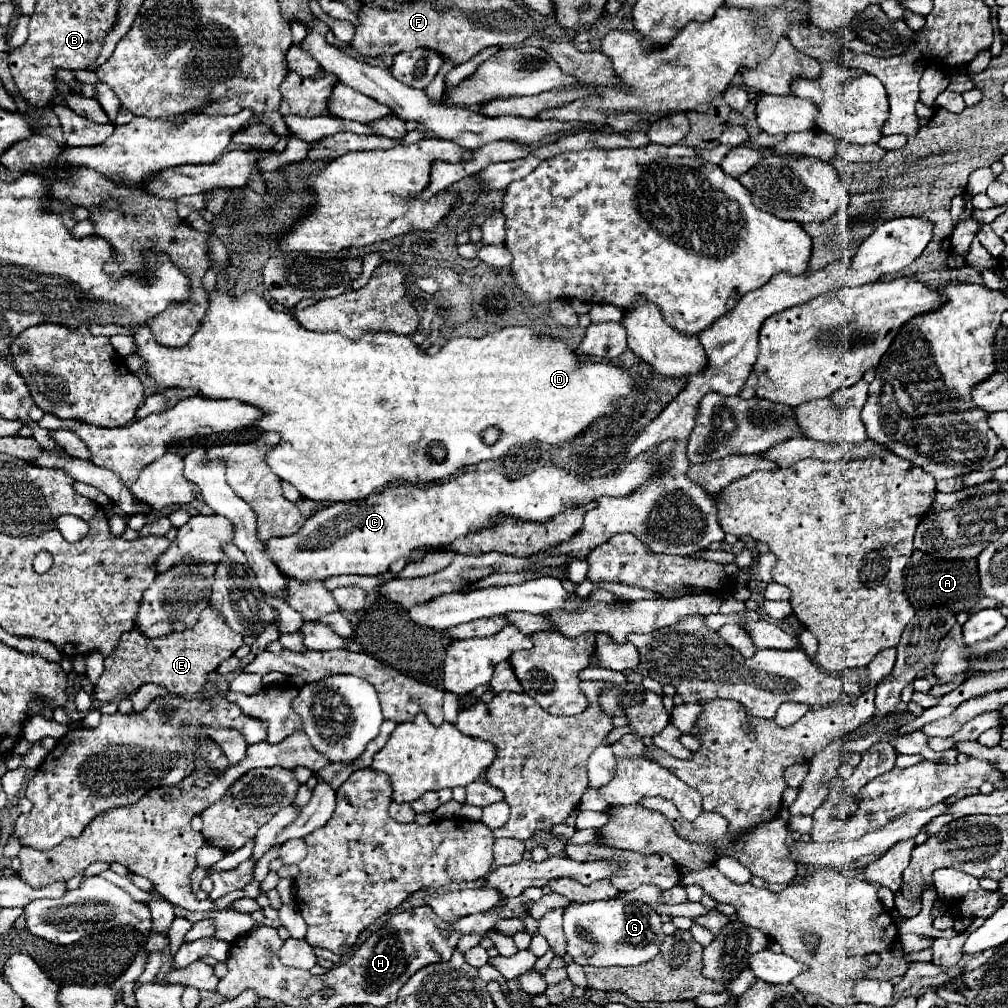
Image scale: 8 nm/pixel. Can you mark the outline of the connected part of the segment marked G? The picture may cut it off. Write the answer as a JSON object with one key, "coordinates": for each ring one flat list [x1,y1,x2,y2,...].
{"coordinates":[[622,897,608,901,570,903,564,911,566,951,580,965,640,965,652,959,664,941,660,915,642,901,626,901]]}

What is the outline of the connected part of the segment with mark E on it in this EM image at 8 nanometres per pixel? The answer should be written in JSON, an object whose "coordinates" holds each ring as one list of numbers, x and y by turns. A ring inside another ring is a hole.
{"coordinates":[[208,605,194,627,184,631,174,631,170,635,150,639,140,629,132,629,124,633,112,651,104,659,104,671,96,683,96,699,102,703,112,701,116,695,130,695,142,683,156,683,164,685,174,695,194,695,204,689,208,683,208,673,214,671,222,661,230,659,234,651,242,645,242,635,232,631,226,623,224,615]]}

